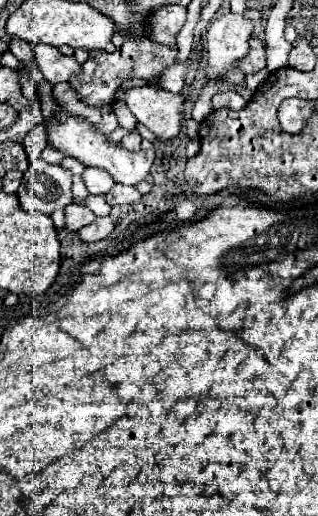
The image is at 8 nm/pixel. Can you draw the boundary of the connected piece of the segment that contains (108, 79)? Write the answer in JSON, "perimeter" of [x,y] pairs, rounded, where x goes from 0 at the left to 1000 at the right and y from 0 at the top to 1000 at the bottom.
{"perimeter":[[[365,62],[352,74],[352,85],[365,89],[365,97],[352,105],[327,101],[327,97],[289,97],[277,116],[258,124],[245,143],[226,143],[220,151],[220,167],[239,174],[245,190],[283,205],[283,209],[327,209],[346,205],[358,198],[358,186],[377,171],[377,163],[390,155],[409,151],[447,151],[459,155],[472,167],[484,171],[509,171],[503,167],[503,147],[509,140],[560,120],[560,93],[553,89],[509,89],[497,81],[478,81],[472,74],[447,70],[434,74],[428,66],[384,66]]]}

